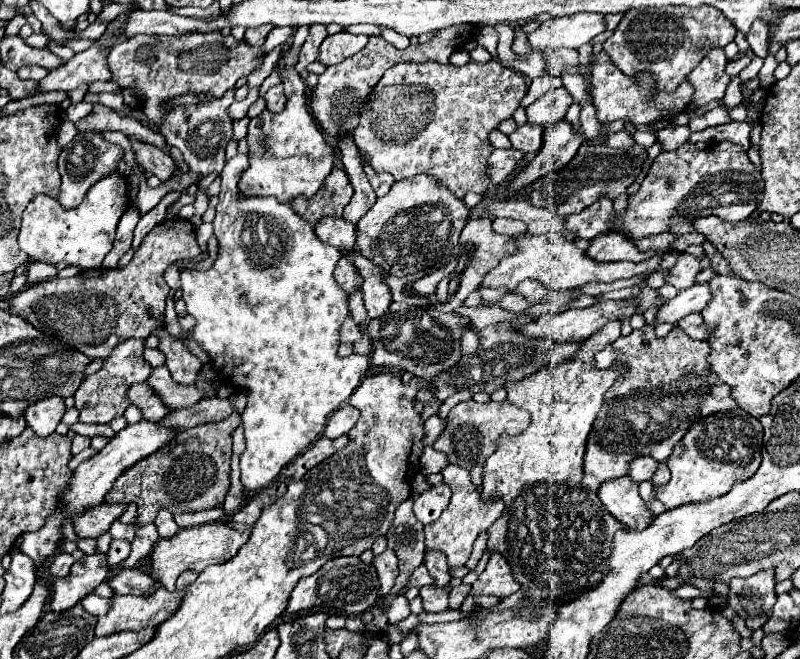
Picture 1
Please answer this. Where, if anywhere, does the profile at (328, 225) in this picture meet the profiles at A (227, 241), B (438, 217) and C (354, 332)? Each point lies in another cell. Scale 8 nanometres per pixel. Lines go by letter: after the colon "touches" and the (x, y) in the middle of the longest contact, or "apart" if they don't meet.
A: touches (325, 242)
B: touches (355, 236)
C: apart

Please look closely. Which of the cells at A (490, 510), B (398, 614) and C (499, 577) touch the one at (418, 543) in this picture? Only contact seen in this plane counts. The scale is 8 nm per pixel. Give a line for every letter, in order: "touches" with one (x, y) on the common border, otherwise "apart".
A: touches (424, 538)
B: touches (395, 595)
C: apart

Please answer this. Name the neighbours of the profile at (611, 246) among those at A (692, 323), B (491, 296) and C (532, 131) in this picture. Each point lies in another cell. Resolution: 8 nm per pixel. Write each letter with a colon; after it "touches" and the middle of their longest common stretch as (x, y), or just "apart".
A: apart
B: apart
C: apart

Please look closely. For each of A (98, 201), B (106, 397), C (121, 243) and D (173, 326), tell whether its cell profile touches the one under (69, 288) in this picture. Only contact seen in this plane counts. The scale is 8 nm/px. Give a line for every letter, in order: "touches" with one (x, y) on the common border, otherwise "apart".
A: touches (92, 268)
B: touches (119, 342)
C: touches (109, 268)
D: touches (164, 310)

